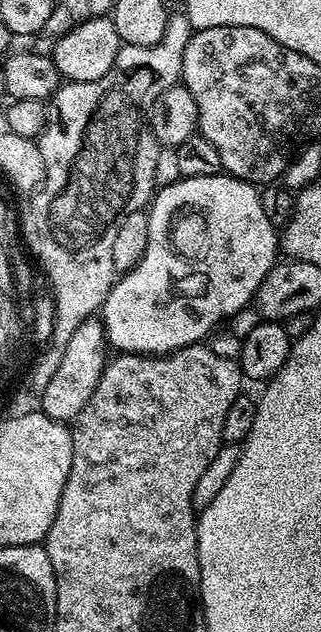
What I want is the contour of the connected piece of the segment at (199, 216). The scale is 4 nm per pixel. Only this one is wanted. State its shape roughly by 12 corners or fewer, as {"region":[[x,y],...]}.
{"region":[[180,177],[101,307],[110,348],[168,355],[278,262],[261,191]]}

